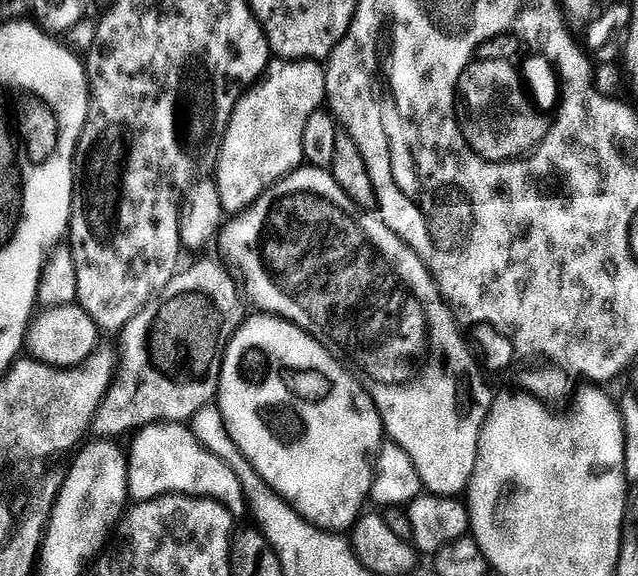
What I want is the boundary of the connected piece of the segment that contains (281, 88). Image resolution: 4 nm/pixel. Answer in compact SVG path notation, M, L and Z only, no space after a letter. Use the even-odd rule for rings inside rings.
M317 61L271 64L261 80L243 92L226 125L216 166L220 203L226 215L242 213L270 186L303 164L304 127L325 101L326 71Z

